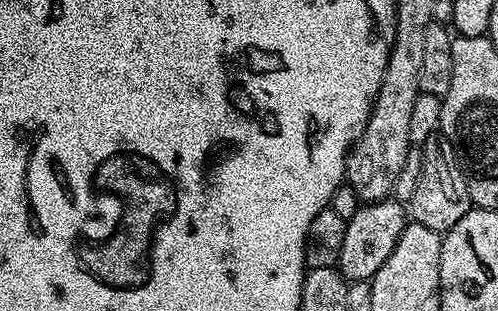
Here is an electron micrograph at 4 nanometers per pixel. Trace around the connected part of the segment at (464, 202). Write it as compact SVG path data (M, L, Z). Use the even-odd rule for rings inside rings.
M442 132L429 134L429 138L425 138L421 145L421 151L421 178L417 178L417 190L413 190L413 198L409 201L409 216L414 223L445 234L457 226L457 222L461 222L461 218L465 218L465 214L473 207L467 180L463 176L463 167L459 165L453 142L449 142L449 138L445 138Z

